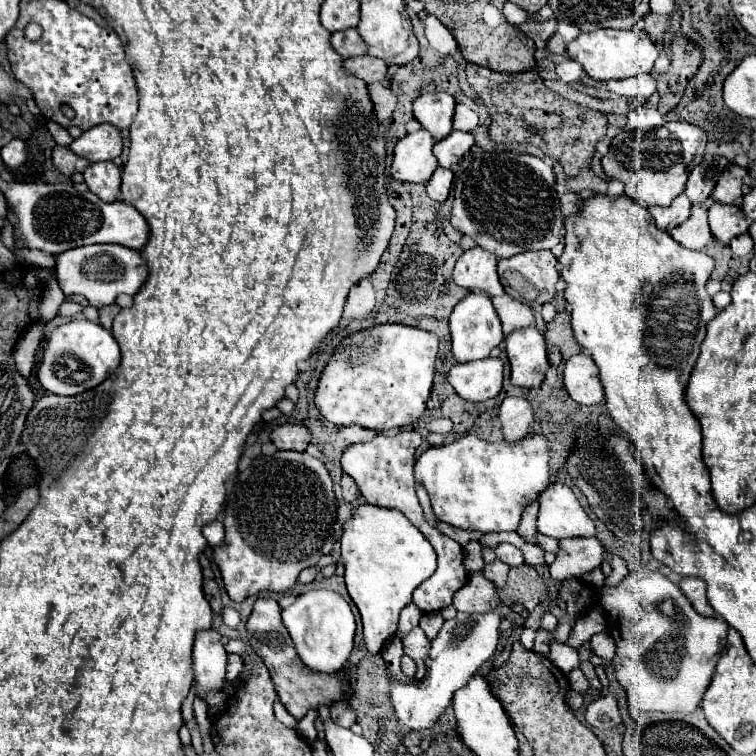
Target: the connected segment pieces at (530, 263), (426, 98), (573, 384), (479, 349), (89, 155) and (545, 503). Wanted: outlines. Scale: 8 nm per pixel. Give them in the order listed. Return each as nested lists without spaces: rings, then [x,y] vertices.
[[[551,250],[515,254],[499,260],[497,270],[505,291],[529,306],[543,306],[555,296],[559,272]]]
[[[447,92],[423,94],[413,102],[413,116],[435,140],[443,140],[443,136],[449,136],[453,130],[455,106],[455,98]]]
[[[583,352],[571,356],[565,362],[563,384],[569,396],[583,406],[603,402],[603,386],[599,382],[599,370],[595,362]]]
[[[469,292],[451,312],[449,316],[449,330],[451,330],[451,342],[453,342],[453,356],[457,362],[471,362],[471,360],[483,360],[491,354],[491,350],[503,340],[501,322],[497,318],[497,312],[491,304],[491,298],[483,292]]]
[[[111,124],[91,128],[69,144],[77,156],[87,158],[91,164],[117,158],[121,154],[121,146],[121,134]]]
[[[561,482],[551,484],[539,496],[537,532],[557,540],[597,536],[593,520],[587,516],[573,490]]]

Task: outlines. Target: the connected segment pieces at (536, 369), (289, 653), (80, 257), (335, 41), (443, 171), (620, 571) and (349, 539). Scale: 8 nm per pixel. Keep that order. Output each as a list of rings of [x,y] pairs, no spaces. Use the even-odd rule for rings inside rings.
[[[531,326],[513,330],[505,338],[505,352],[511,364],[511,384],[521,388],[537,388],[549,368],[545,338]]]
[[[259,598],[255,602],[249,622],[247,622],[247,638],[255,654],[265,662],[271,674],[271,680],[275,684],[277,696],[281,698],[283,706],[295,720],[301,720],[309,708],[317,708],[321,704],[333,704],[333,702],[343,700],[345,692],[349,692],[349,682],[341,674],[315,674],[299,662],[299,656],[295,654],[289,632],[285,630],[281,622],[281,608],[275,600]]]
[[[93,244],[71,248],[57,256],[57,282],[65,296],[83,296],[95,308],[113,304],[119,294],[135,294],[147,278],[147,268],[139,252],[115,244]]]
[[[347,28],[347,30],[335,32],[335,34],[331,36],[331,44],[333,44],[333,48],[335,48],[339,54],[343,54],[343,58],[367,54],[367,44],[365,44],[363,38],[359,36],[357,28]]]
[[[437,168],[431,176],[431,180],[427,182],[427,194],[431,200],[437,202],[445,202],[451,190],[451,182],[453,182],[453,172],[447,168]]]
[[[611,554],[611,568],[613,568],[611,576],[605,578],[605,584],[607,584],[607,586],[619,584],[619,582],[627,576],[627,572],[629,572],[627,566],[625,566],[625,560],[623,560],[621,556],[615,556],[615,554]]]
[[[363,504],[357,508],[351,520],[345,522],[345,532],[341,536],[341,560],[345,562],[345,584],[351,600],[359,608],[363,620],[365,646],[369,654],[379,654],[381,648],[395,636],[401,610],[411,604],[413,590],[425,582],[437,568],[437,556],[427,538],[397,510],[377,508]]]

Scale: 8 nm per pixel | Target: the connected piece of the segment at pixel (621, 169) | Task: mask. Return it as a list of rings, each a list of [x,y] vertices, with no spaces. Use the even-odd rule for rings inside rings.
[[[667,122],[651,130],[625,130],[613,138],[601,164],[605,174],[611,180],[621,180],[627,196],[637,200],[641,206],[669,206],[671,200],[685,190],[689,170],[703,160],[705,144],[705,130],[687,122]],[[669,154],[675,156],[671,164],[665,162]]]

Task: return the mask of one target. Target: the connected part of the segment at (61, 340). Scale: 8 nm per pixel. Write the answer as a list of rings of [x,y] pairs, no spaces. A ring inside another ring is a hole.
[[[69,320],[59,324],[47,338],[37,378],[41,386],[57,396],[75,396],[99,386],[119,366],[121,354],[113,334],[91,320]]]

